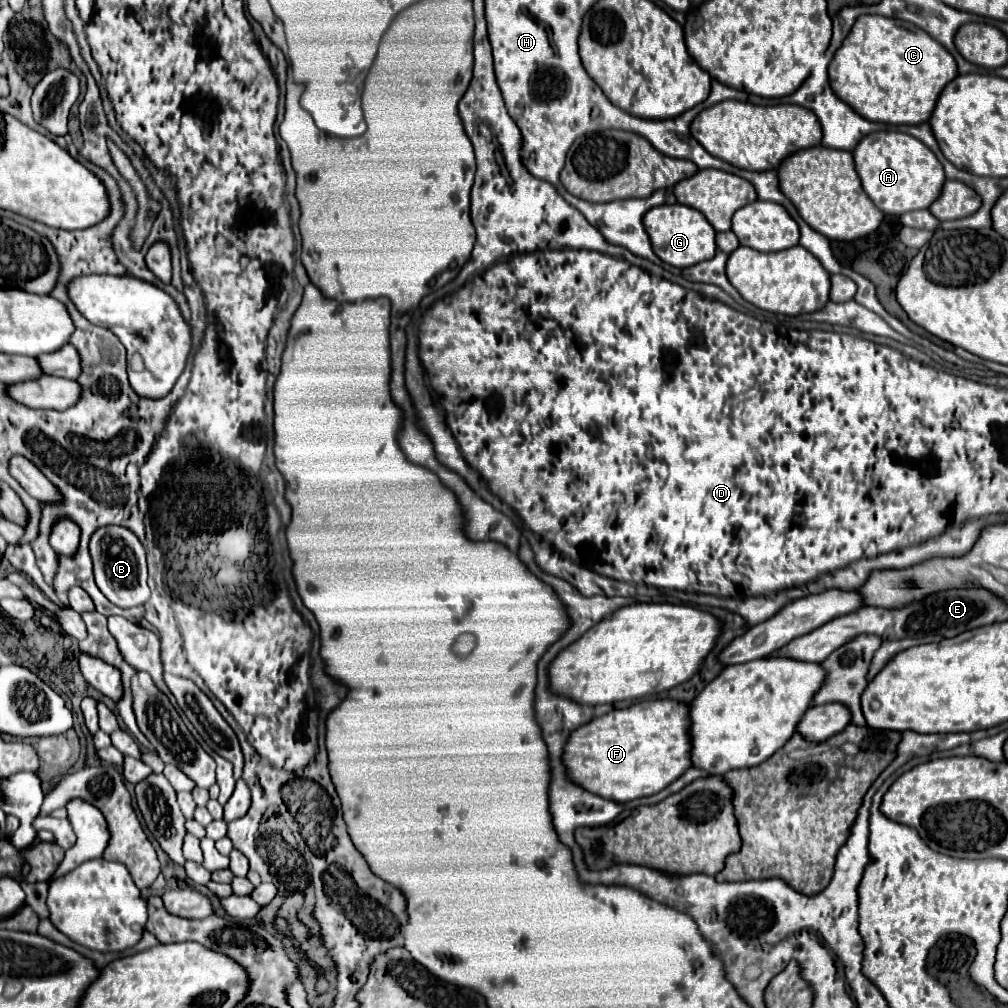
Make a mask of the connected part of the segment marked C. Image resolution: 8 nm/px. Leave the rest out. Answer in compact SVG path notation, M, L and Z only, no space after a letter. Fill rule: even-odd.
M860 15L828 67L834 93L864 119L886 125L926 123L944 85L956 75L958 65L944 45L914 23L882 15Z

